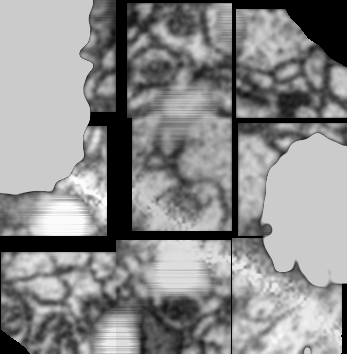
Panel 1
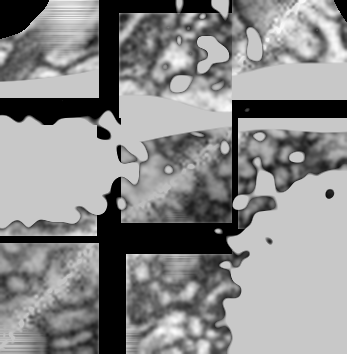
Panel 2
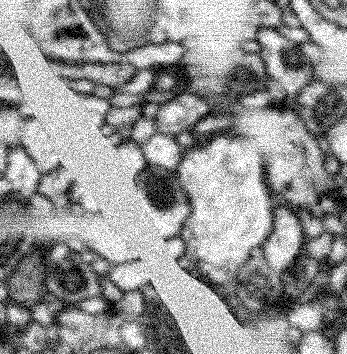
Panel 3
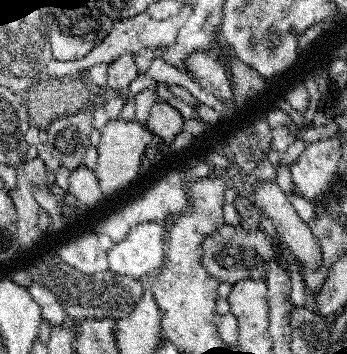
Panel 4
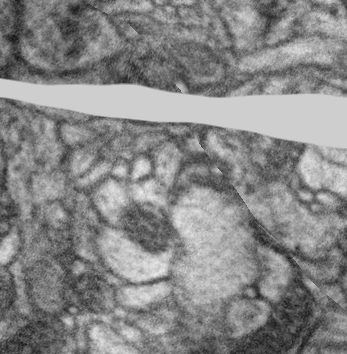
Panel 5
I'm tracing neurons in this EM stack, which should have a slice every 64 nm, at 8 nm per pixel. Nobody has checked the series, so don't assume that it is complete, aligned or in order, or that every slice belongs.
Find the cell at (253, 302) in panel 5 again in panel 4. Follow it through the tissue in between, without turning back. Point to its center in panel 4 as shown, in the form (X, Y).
(82, 249)

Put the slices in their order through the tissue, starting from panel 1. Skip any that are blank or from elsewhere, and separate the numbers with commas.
1, 3, 5, 4, 2

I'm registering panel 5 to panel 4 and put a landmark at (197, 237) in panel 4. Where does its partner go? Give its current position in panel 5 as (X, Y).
(243, 185)

